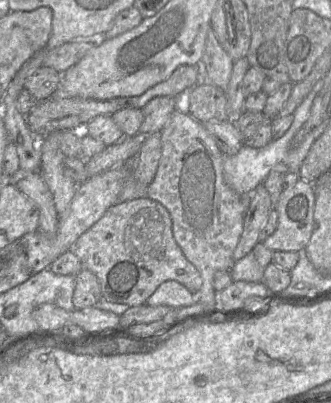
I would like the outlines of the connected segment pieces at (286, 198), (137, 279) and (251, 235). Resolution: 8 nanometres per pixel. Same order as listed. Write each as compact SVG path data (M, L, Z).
M299 179L290 189L284 189L274 209L278 211L276 230L263 244L272 251L300 251L308 245L314 229L315 191L313 183Z
M147 197L111 206L69 250L79 258L82 268L97 276L102 298L109 302L129 307L142 305L161 283L168 280L179 282L194 295L202 286L200 272L186 259L173 237L169 211Z
M263 184L258 185L251 194L249 207L244 214L243 231L233 252L235 262L252 252L259 242L260 233L267 223L272 208L269 192Z

